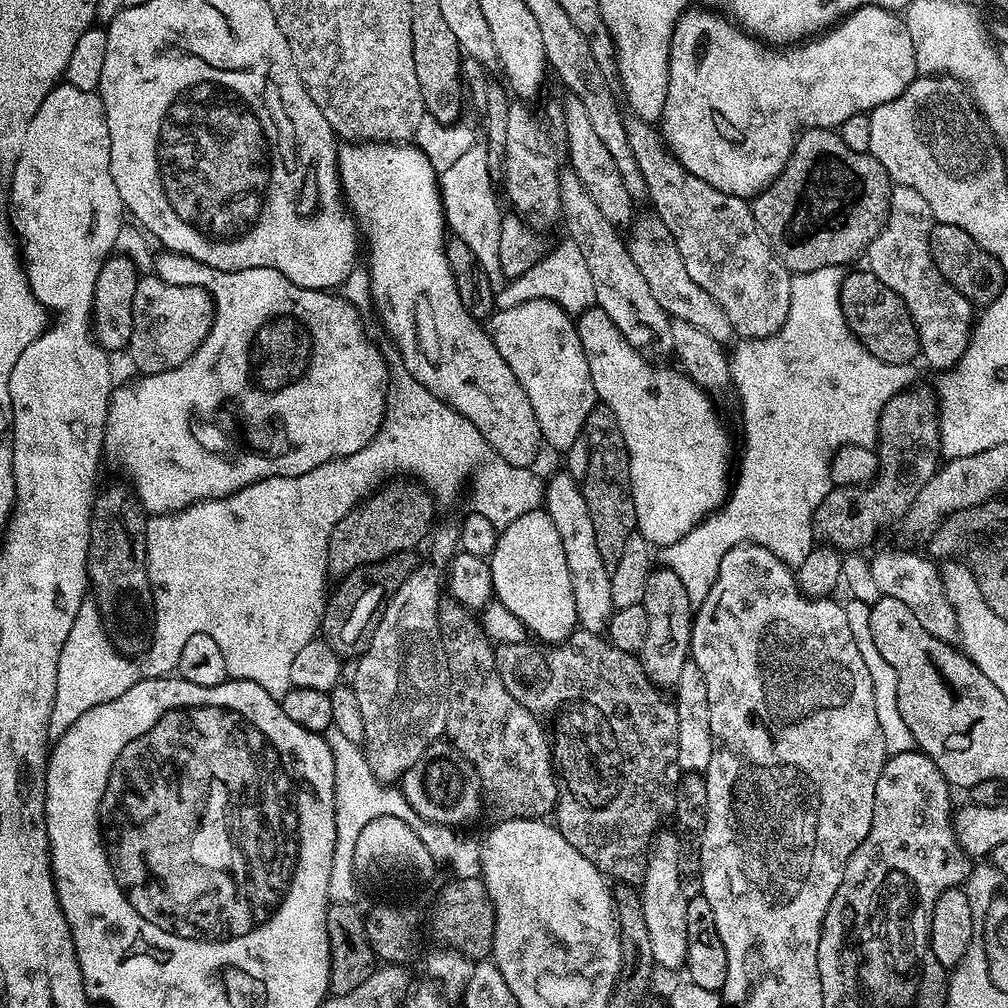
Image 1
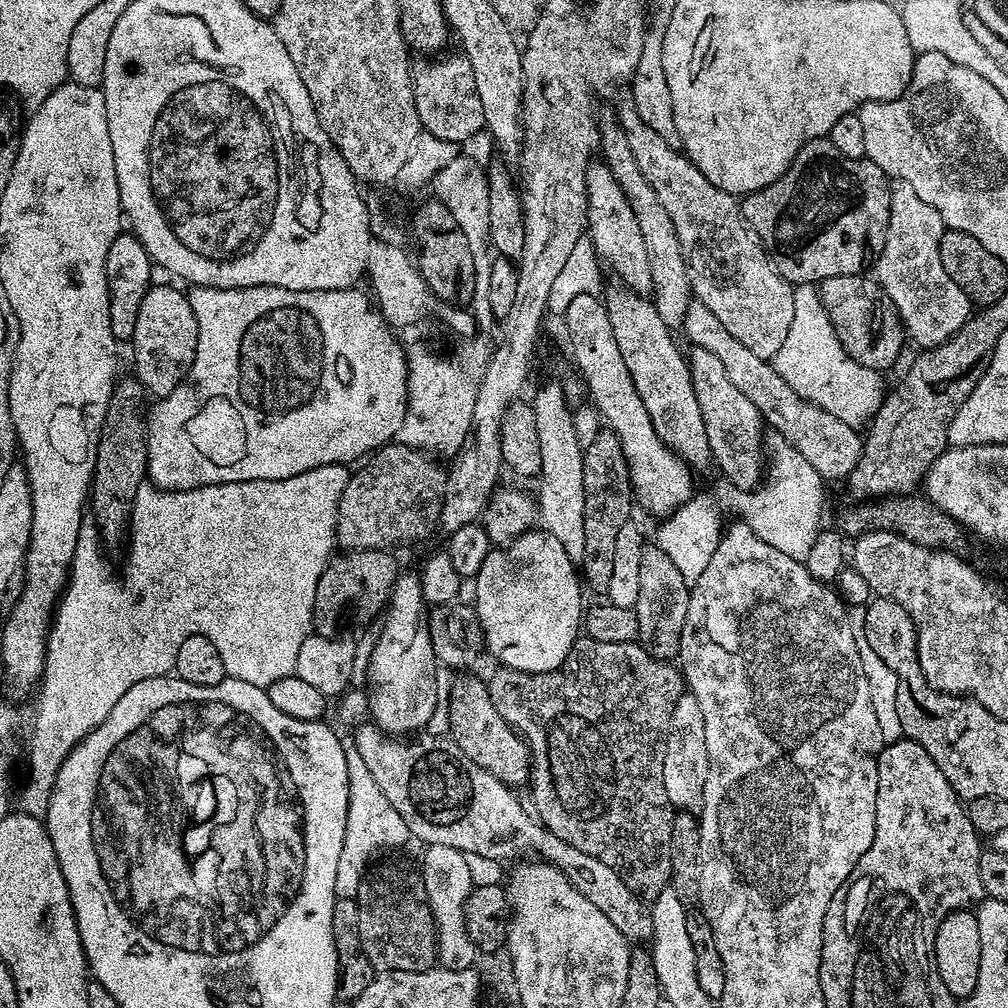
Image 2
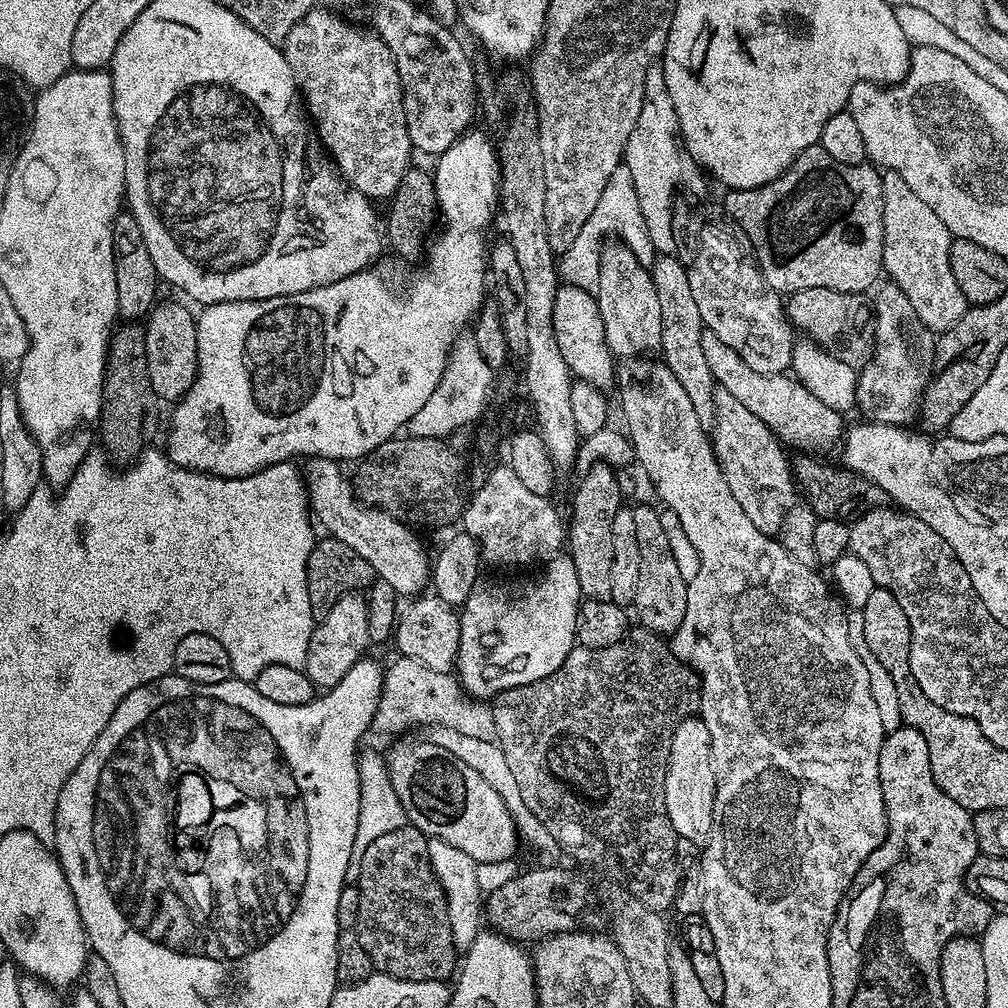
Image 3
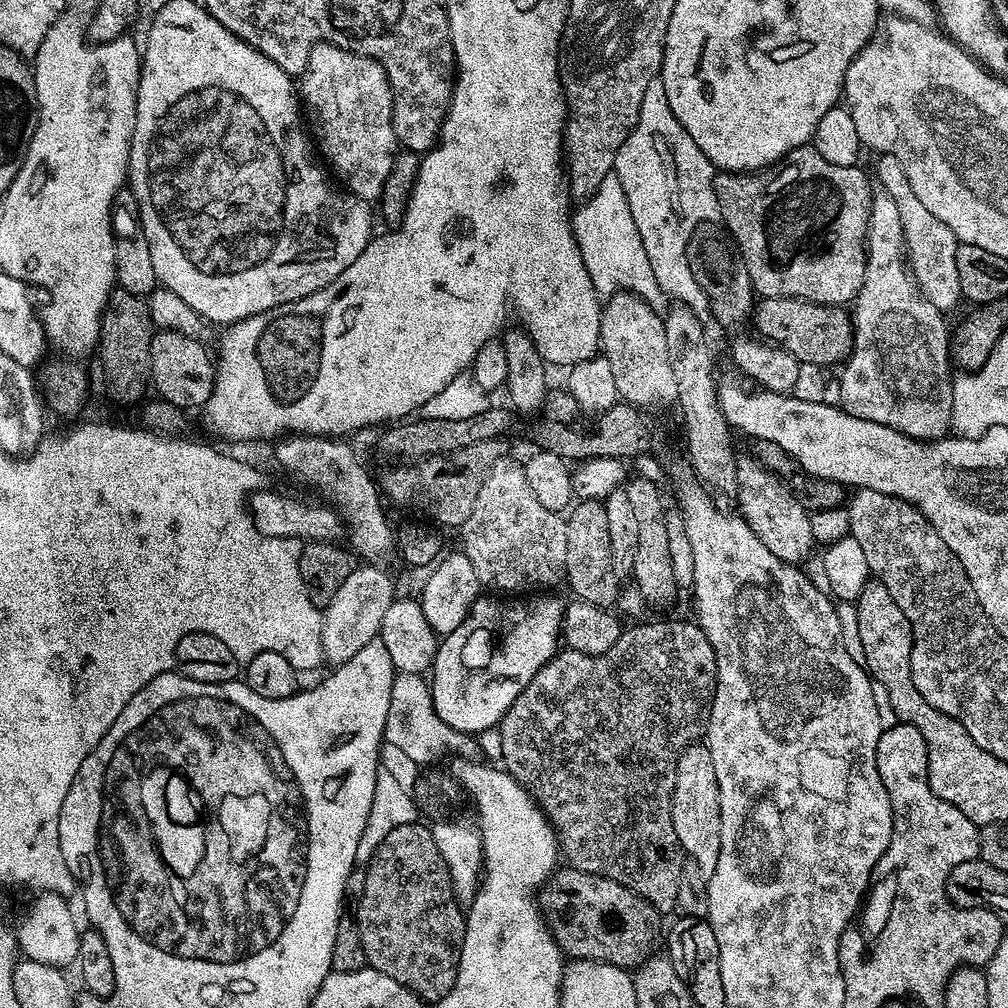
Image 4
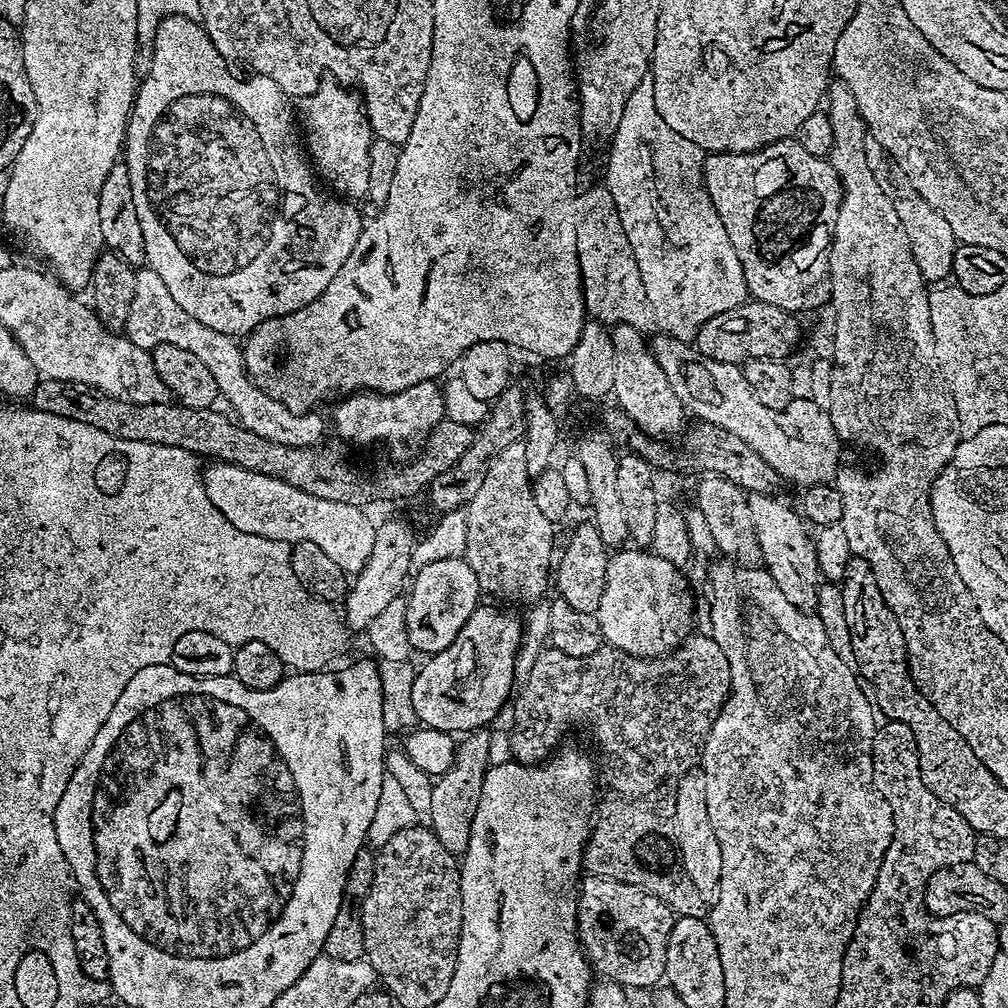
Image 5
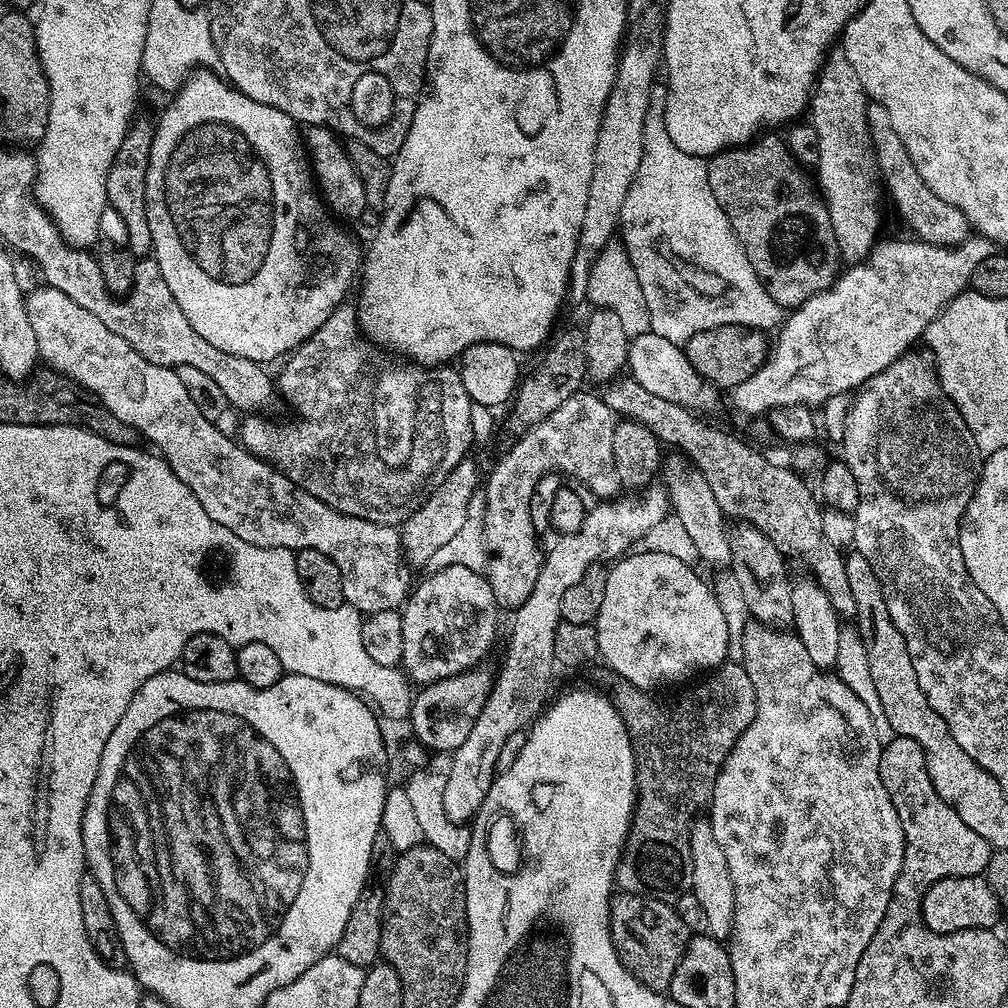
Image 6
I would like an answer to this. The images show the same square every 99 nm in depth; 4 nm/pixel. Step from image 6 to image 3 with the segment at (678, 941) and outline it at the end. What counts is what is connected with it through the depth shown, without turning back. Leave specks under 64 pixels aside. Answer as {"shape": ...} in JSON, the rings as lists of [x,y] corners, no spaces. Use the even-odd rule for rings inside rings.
{"shape":[[[565,866],[541,867],[521,870],[510,882],[502,882],[495,885],[486,896],[486,920],[495,931],[501,936],[506,936],[517,942],[532,940],[539,942],[549,936],[557,936],[560,932],[571,932],[577,927],[576,924],[584,916],[584,911],[588,908],[588,903],[592,900],[592,888],[588,885],[588,880],[584,876],[579,876],[576,872],[571,872]]]}

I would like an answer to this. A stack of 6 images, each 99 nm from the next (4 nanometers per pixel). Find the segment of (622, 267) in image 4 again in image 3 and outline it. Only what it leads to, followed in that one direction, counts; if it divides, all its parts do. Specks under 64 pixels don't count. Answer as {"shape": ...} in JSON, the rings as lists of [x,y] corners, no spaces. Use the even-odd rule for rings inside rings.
{"shape":[[[624,163],[614,168],[599,198],[598,205],[594,208],[594,213],[590,214],[590,218],[578,232],[574,245],[561,255],[558,262],[558,274],[561,281],[596,296],[600,288],[600,251],[604,247],[605,240],[612,237],[618,237],[623,243],[626,243],[639,262],[647,268],[651,267],[658,255],[652,235],[647,229],[646,218],[642,215],[641,199],[638,198],[637,187],[634,186],[634,177],[632,177],[630,168]]]}

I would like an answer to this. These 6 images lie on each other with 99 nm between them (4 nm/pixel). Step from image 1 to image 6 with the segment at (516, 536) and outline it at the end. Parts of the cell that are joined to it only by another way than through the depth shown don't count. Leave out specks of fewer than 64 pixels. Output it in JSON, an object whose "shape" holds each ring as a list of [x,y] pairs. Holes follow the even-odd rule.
{"shape":[[[477,666],[457,676],[423,685],[413,695],[410,723],[412,722],[412,736],[417,743],[433,753],[451,754],[458,746],[462,746],[462,742],[466,742],[466,734],[470,734],[478,714],[482,714],[482,708],[486,706],[488,695],[492,692],[494,672],[493,669],[484,667]]]}

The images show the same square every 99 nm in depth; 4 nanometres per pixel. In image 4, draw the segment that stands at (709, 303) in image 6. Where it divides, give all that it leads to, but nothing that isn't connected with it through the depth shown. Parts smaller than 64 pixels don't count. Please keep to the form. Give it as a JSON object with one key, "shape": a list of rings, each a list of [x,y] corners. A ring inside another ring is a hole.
{"shape":[[[659,78],[652,79],[646,86],[646,94],[642,94],[638,122],[618,150],[614,173],[628,195],[630,211],[634,216],[635,225],[638,226],[638,233],[642,236],[642,243],[646,248],[647,257],[650,258],[658,286],[669,298],[688,292],[684,296],[683,303],[693,312],[703,313],[706,308],[706,297],[696,282],[693,265],[688,265],[688,256],[684,251],[688,248],[688,239],[691,238],[692,231],[699,224],[717,219],[720,207],[714,194],[714,180],[718,175],[718,169],[709,162],[706,154],[702,154],[702,150],[698,150],[694,138],[686,134],[682,122],[674,118],[674,110],[670,110],[664,84]]]}

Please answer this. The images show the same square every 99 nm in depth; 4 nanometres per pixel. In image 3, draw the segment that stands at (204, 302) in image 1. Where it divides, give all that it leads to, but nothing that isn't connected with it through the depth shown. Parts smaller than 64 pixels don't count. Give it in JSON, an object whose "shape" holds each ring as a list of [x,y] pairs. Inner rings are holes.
{"shape":[[[157,303],[146,317],[146,362],[150,370],[150,386],[154,386],[157,401],[175,402],[182,399],[198,374],[197,317],[184,304]]]}

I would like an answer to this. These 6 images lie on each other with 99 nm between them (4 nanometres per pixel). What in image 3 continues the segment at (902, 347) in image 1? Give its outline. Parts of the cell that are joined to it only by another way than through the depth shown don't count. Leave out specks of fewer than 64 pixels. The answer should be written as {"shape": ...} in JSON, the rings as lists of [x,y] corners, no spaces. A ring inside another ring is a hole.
{"shape":[[[825,288],[798,290],[787,297],[786,311],[793,329],[809,332],[812,335],[809,337],[832,356],[857,370],[870,362],[876,345],[876,325],[874,308],[867,295]]]}

